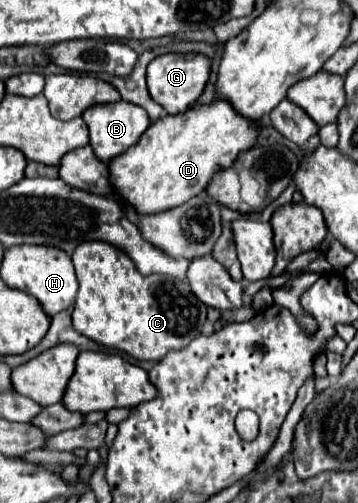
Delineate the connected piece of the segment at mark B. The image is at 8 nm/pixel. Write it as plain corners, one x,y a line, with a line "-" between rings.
119,100
113,104
95,104
83,112
83,120
89,128
89,138
91,138
89,144
101,162
111,162
113,158
121,156
125,150
135,146
139,136
151,124
147,112
141,106
133,102
125,102
125,100

